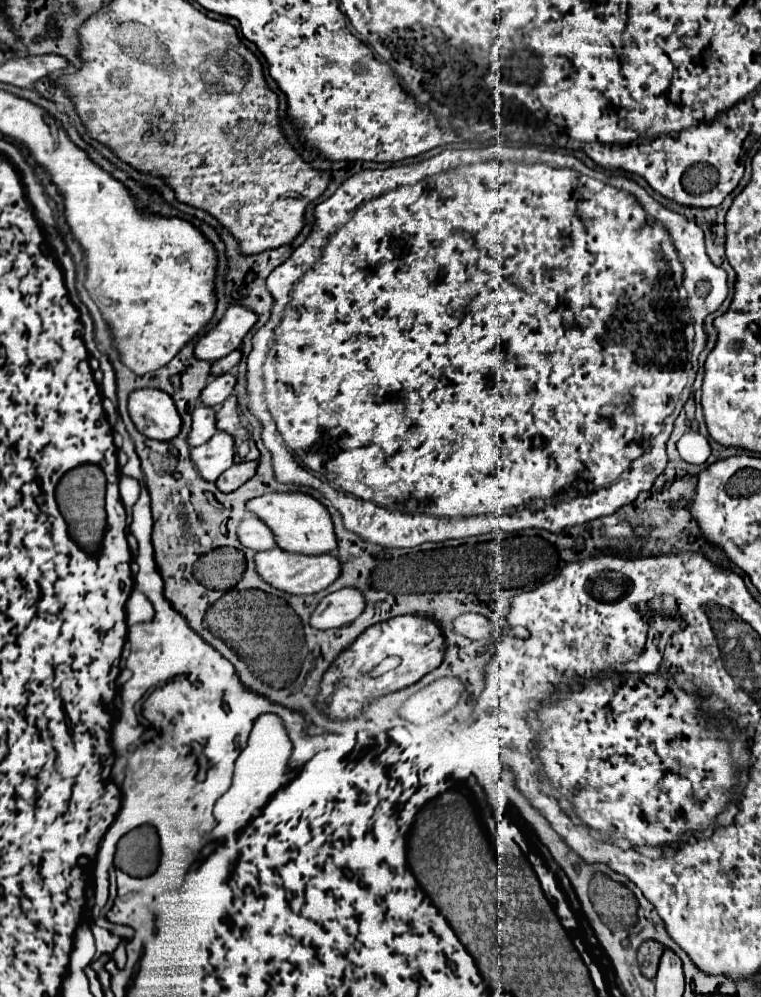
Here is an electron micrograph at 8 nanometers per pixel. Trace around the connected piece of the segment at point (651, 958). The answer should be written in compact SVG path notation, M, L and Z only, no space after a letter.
M645 941L645 943L639 947L637 961L639 961L641 973L643 973L645 977L649 977L649 979L655 977L661 955L663 955L663 945L657 943L657 941Z

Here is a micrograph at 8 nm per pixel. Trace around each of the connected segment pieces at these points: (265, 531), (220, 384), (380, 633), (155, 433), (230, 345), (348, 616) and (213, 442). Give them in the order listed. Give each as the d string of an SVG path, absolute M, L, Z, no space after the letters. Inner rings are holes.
M247 517L241 521L239 529L237 529L239 541L255 551L267 551L267 549L275 549L275 535L271 533L271 529L259 519L259 517Z
M223 373L223 375L215 377L215 379L203 389L203 393L201 393L203 405L215 407L215 405L223 403L223 401L231 395L235 383L237 383L237 377L235 377L233 373Z
M399 615L395 619L387 619L387 623L377 623L375 627L367 629L359 639L355 639L355 643L349 645L347 651L343 651L331 665L331 669L323 675L317 701L323 711L335 719L357 717L363 705L371 699L409 687L429 671L439 667L439 663L443 661L443 647L443 631L439 631L439 623L435 623L435 619L423 619L423 615ZM389 655L401 657L399 667L383 673L381 677L367 679L365 673L371 673ZM337 681L341 681L343 685L335 687Z
M139 389L129 395L129 415L149 439L171 441L181 431L181 417L173 399L159 389Z
M231 305L225 311L225 317L207 335L203 335L197 341L195 357L205 361L215 361L239 349L243 343L243 337L257 323L257 319L259 317L253 311L247 311L247 307Z
M345 587L323 597L311 615L311 625L317 629L335 629L355 621L365 609L363 593L357 587Z
M217 431L207 443L191 449L191 459L203 479L217 481L217 477L235 463L233 435Z

